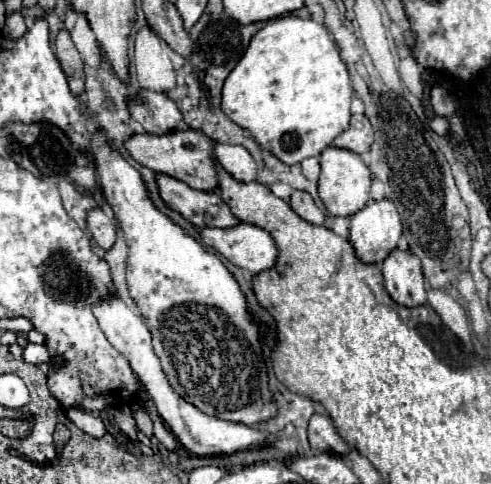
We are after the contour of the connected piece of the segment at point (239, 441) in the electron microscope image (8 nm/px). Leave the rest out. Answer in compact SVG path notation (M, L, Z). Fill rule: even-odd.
M105 296L105 298L97 298L93 302L91 310L93 310L93 314L95 314L97 322L99 322L99 328L105 334L105 338L111 342L111 346L115 350L119 350L129 360L133 372L145 384L151 400L155 402L161 418L165 420L165 424L171 428L171 432L177 436L177 440L183 444L183 448L189 454L199 456L199 458L219 456L219 454L233 454L237 450L263 446L263 444L267 444L271 440L271 434L267 430L247 428L243 424L231 424L231 422L219 420L215 416L205 416L193 404L187 404L179 394L175 394L171 390L171 386L167 384L167 378L163 376L159 358L155 356L153 346L151 346L151 334L149 334L149 330L145 326L145 320L139 316L137 308L129 308L117 296Z

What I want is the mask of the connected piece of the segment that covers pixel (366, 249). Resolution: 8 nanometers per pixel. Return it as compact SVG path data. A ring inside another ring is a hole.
M389 198L369 200L363 210L351 216L349 242L363 262L381 264L397 248L401 228L399 212Z

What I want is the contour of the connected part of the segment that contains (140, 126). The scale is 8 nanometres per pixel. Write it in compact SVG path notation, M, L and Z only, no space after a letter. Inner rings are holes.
M141 90L141 96L129 104L129 126L135 133L169 134L183 124L177 104L161 92Z

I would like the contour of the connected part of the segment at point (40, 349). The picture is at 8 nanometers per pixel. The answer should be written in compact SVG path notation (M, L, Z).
M27 344L27 346L25 346L25 352L23 352L23 358L25 358L29 364L35 364L35 366L51 360L49 350L47 350L43 344Z

